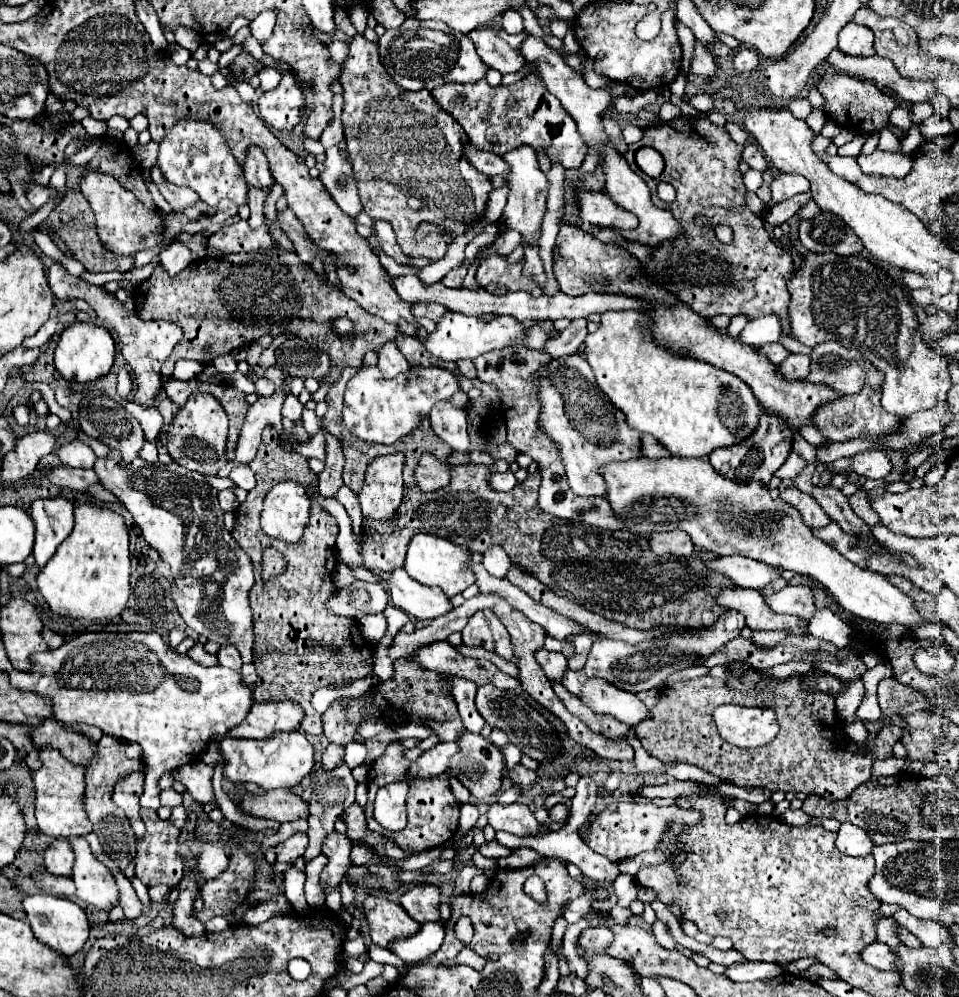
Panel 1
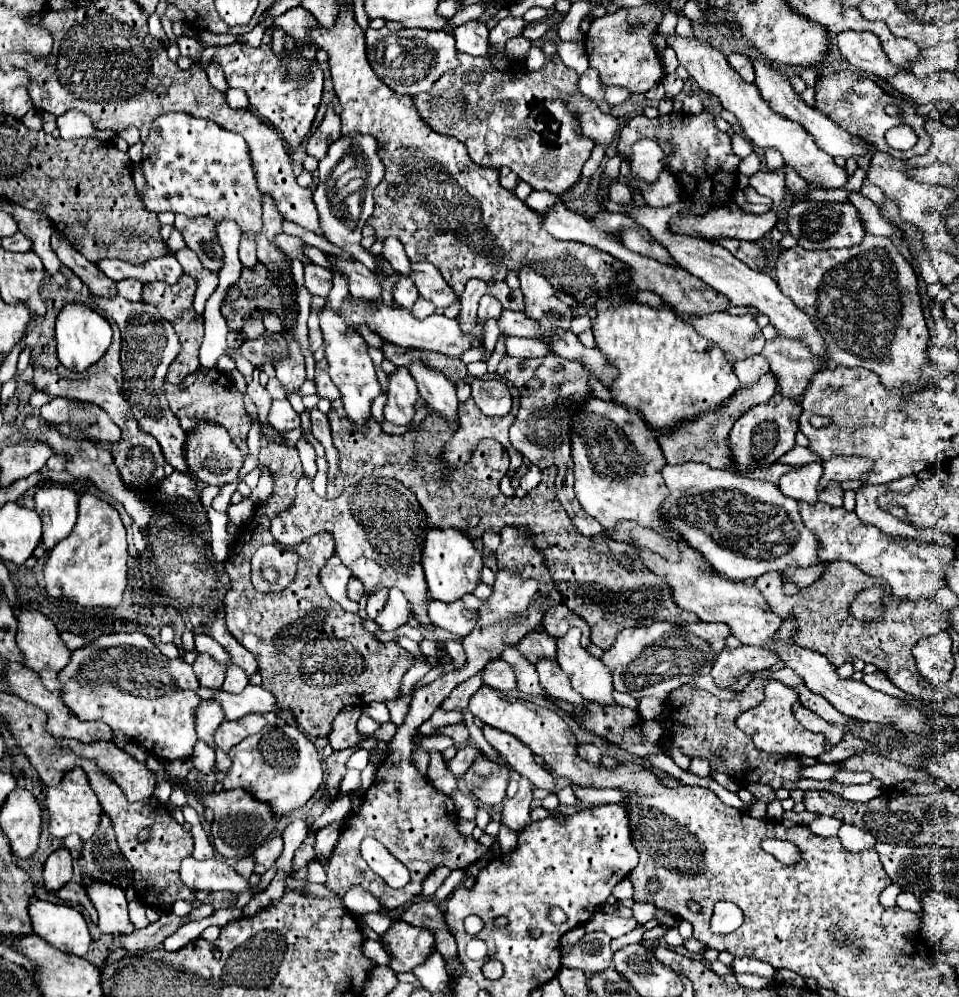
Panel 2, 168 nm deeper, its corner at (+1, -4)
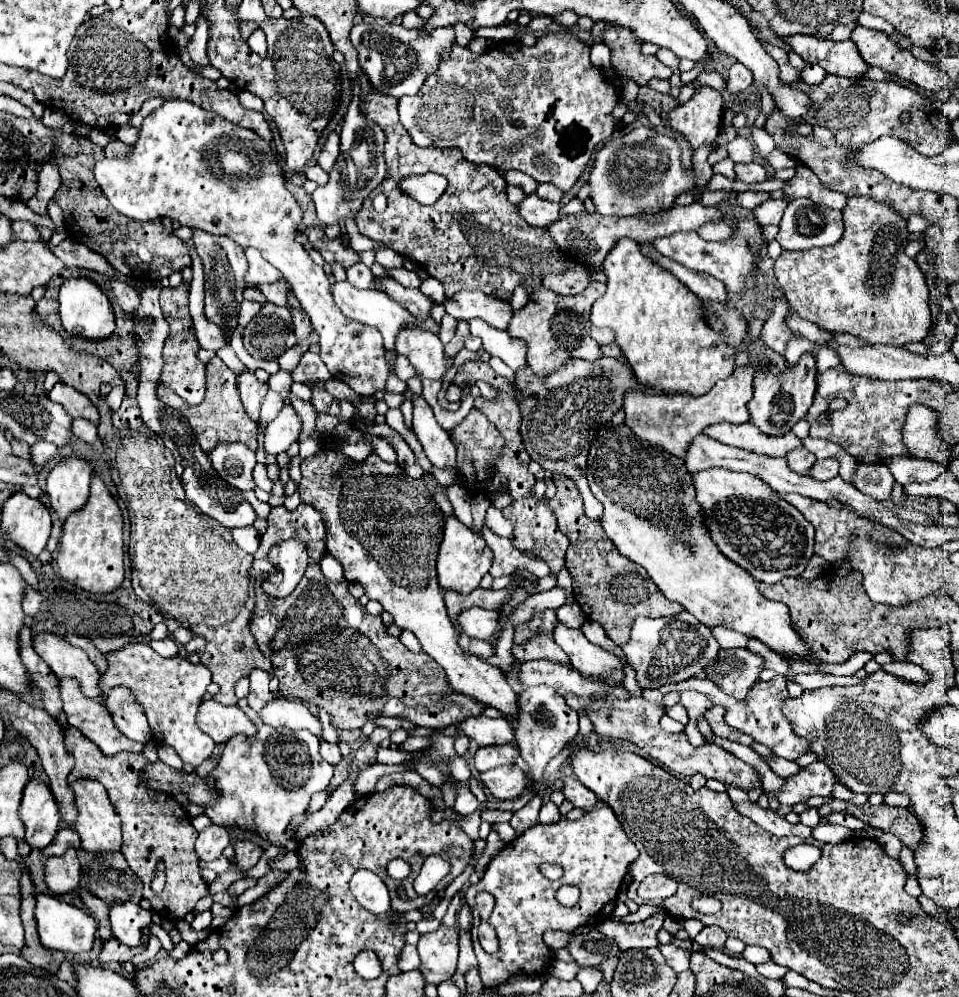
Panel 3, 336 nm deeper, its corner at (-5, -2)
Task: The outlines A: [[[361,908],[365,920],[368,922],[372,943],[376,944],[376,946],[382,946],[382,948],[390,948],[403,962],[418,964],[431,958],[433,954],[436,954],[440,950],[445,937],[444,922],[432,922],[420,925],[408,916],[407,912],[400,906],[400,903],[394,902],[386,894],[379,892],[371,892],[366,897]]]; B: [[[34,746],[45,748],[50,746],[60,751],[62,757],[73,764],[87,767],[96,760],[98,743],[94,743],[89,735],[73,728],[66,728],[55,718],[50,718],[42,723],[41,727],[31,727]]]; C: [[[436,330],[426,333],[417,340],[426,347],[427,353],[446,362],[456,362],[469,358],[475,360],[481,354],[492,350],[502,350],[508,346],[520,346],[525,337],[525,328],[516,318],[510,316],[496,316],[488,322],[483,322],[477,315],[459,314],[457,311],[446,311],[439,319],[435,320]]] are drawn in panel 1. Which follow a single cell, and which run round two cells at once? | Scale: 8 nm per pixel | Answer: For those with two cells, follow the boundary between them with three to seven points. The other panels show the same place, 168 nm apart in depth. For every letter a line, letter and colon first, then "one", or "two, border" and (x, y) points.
A: two, border (421, 925), (416, 933), (402, 940), (396, 940), (390, 947)
B: one
C: one

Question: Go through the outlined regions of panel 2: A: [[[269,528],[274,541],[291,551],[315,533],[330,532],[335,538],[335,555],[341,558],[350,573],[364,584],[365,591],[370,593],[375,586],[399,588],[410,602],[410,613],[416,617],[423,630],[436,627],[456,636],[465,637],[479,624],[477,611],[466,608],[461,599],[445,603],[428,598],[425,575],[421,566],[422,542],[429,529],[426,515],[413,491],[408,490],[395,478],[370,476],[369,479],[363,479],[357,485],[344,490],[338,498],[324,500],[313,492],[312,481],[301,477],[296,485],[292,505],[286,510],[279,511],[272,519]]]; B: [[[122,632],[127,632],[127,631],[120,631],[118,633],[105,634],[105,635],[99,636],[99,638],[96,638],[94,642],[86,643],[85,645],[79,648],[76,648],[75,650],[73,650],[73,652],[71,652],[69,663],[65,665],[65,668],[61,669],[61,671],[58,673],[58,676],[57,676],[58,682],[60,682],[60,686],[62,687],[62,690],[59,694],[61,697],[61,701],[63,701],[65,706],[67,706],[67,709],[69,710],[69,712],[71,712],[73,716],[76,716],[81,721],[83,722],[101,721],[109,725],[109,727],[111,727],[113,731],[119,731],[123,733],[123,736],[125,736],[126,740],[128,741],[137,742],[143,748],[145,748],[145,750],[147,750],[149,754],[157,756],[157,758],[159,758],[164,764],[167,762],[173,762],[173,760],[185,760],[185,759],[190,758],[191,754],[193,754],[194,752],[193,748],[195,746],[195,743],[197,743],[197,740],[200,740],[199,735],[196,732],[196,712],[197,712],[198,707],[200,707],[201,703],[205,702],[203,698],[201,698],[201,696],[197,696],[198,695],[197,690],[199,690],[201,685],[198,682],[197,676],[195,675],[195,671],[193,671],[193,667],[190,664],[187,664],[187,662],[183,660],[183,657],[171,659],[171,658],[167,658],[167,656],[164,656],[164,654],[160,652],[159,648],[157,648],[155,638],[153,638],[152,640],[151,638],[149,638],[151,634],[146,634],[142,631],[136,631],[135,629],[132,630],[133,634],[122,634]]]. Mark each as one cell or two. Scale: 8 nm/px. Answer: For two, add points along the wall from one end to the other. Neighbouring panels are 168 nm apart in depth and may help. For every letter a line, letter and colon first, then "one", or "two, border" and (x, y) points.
A: two, border (429, 598), (427, 600), (427, 616), (433, 627)
B: one

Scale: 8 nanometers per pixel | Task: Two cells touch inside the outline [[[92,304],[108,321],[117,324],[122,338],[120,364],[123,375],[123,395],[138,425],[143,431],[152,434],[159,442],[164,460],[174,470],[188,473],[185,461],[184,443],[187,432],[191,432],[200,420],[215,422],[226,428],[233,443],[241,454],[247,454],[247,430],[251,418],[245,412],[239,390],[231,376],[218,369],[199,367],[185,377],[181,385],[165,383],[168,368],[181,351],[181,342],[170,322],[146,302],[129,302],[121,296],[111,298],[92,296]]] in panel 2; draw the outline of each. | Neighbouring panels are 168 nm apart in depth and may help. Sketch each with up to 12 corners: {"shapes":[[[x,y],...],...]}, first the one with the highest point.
{"shapes":[[[92,296],[122,338],[123,395],[164,460],[188,473],[164,385],[181,351],[146,302]],[[199,367],[166,383],[183,431],[226,428],[245,457],[251,418],[231,376]]]}

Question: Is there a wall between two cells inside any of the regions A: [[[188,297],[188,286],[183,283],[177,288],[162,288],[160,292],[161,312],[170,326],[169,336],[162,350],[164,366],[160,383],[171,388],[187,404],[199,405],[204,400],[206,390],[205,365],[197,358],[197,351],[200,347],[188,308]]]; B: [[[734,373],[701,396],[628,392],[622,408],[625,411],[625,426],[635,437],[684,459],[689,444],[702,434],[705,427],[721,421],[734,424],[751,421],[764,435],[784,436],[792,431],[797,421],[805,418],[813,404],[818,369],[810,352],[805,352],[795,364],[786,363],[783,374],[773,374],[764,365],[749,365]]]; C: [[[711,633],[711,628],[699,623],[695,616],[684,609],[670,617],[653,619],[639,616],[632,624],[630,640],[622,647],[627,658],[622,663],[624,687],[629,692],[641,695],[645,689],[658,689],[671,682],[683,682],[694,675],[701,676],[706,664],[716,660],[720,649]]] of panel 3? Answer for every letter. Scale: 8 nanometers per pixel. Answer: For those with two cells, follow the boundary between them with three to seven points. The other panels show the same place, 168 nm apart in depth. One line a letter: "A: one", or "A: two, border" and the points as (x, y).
A: one
B: two, border (759, 366), (753, 379), (752, 395), (747, 403), (750, 420)
C: two, border (627, 660), (628, 664), (635, 671), (635, 679), (642, 690)

